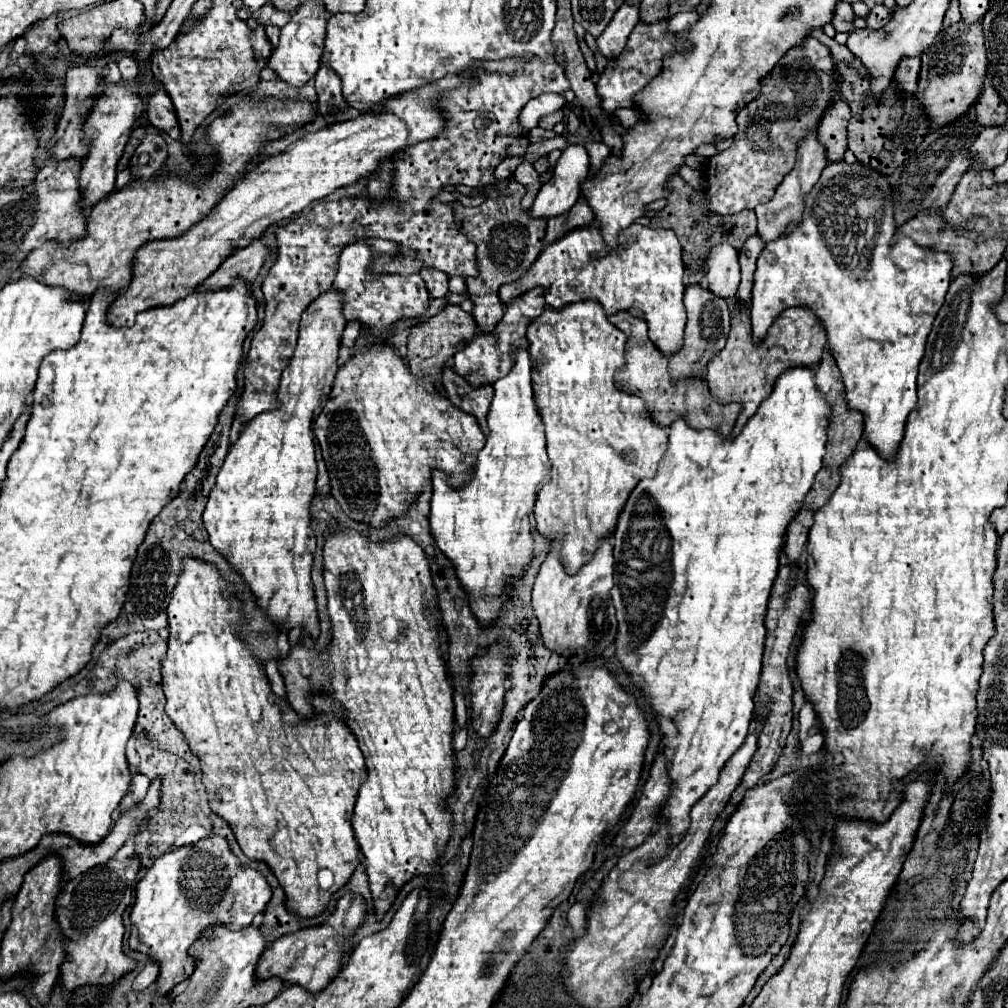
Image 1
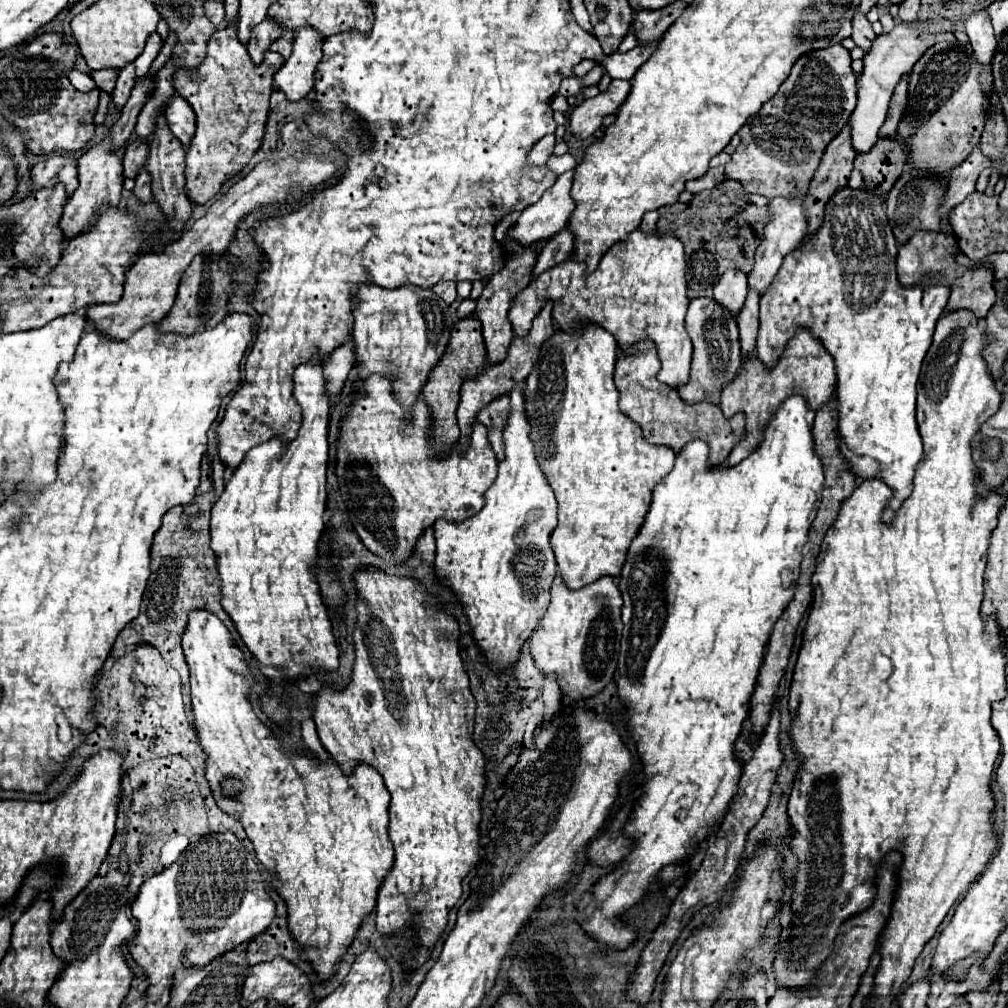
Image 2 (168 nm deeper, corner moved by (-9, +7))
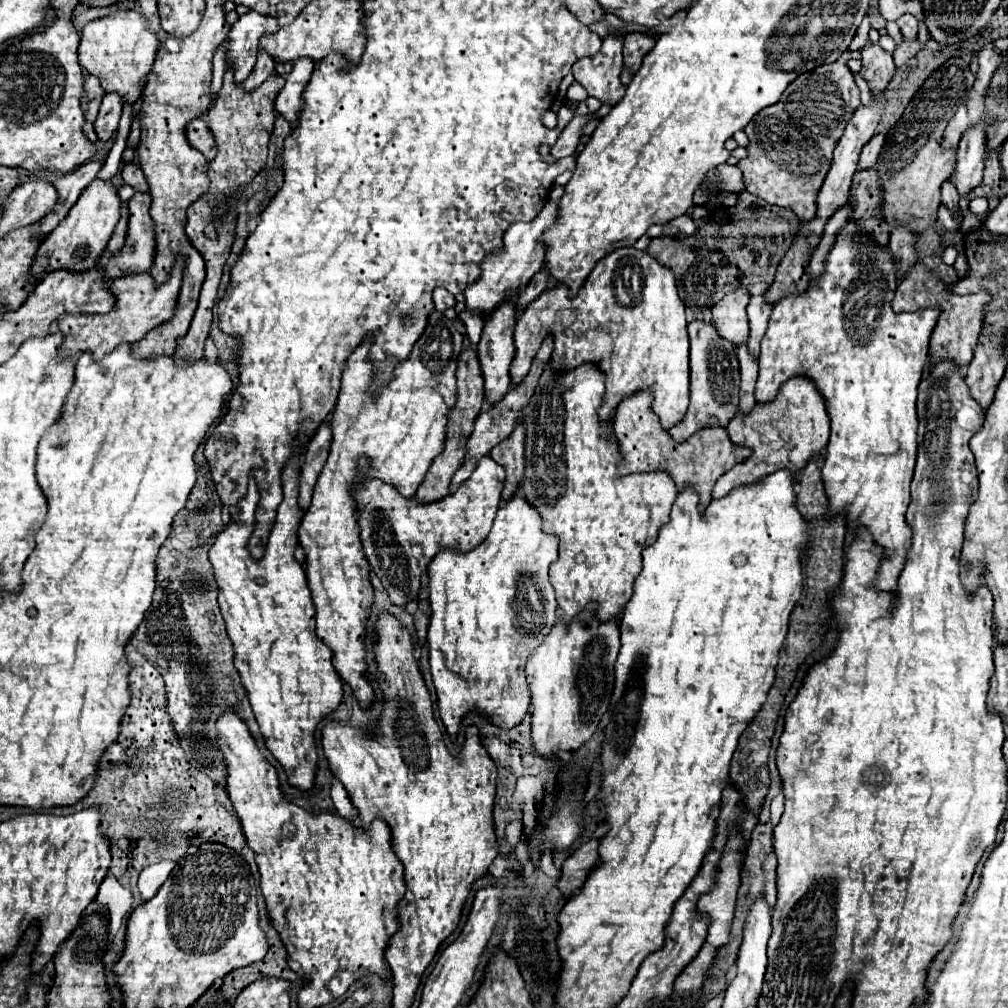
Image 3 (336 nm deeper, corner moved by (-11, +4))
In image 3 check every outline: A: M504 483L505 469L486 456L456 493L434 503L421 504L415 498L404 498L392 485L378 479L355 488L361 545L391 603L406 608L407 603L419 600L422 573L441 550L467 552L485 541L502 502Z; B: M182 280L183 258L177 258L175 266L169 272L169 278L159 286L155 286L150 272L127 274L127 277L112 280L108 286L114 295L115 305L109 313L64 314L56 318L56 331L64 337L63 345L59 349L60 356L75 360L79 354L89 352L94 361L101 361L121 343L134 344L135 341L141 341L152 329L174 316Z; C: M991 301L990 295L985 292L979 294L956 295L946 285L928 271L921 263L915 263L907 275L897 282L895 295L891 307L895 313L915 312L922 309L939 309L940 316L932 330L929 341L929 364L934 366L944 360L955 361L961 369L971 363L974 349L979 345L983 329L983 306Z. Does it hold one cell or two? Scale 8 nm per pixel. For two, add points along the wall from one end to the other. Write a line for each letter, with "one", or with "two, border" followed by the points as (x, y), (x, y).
A: one
B: one
C: one

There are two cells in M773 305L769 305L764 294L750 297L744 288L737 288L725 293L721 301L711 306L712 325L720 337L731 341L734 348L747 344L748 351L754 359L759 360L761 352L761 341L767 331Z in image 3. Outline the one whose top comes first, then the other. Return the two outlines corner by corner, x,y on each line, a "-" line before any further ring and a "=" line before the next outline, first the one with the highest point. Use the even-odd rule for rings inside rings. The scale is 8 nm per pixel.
744,288
725,293
721,301
711,306
712,325
720,337
731,341
734,348
747,344
749,338
749,319
747,306
750,296
=
764,294
750,297
747,306
747,316
749,319
747,347
750,355
757,360
759,360
761,341
767,331
772,309
773,305
769,305

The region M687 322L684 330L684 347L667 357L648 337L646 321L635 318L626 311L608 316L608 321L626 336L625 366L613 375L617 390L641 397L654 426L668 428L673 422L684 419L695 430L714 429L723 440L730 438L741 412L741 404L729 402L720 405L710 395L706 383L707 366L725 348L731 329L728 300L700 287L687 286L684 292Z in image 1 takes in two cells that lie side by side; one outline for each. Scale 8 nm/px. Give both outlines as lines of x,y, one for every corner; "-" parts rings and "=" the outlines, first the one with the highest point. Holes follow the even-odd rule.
692,284
686,287
683,301
687,314
684,347
678,353
668,357
669,376
673,384
684,380
684,378
706,380
707,366
713,360
713,357
725,348
731,329
728,300
717,297
700,285
=
626,311
608,316
608,321
626,336
625,366
615,371
614,385
619,391
641,397
654,426
668,428
673,422
684,419
687,425
695,430
714,429
723,440
730,438
741,412
740,403
729,402
727,405
720,405
710,395
709,386
703,379
684,378
673,384
669,376
668,357
649,340
646,321
635,318

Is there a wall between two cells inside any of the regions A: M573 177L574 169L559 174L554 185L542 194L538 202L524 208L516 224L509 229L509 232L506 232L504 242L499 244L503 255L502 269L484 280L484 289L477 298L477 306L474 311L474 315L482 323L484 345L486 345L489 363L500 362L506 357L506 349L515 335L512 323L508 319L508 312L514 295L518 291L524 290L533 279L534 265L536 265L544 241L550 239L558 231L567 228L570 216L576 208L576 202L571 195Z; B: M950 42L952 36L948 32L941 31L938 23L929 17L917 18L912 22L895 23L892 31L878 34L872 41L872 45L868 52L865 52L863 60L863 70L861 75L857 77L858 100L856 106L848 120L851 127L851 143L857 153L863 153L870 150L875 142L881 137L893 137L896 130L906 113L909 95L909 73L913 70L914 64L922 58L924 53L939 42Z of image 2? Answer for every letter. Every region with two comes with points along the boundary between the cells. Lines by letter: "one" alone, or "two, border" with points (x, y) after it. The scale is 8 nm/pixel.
A: two, border (509, 232), (508, 234), (522, 245), (529, 245), (538, 240), (543, 242)
B: two, border (908, 74), (906, 73), (893, 89), (887, 114), (879, 129), (878, 133), (881, 136)

